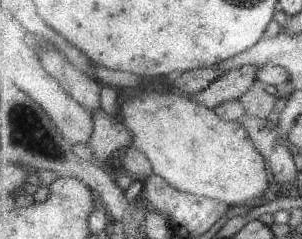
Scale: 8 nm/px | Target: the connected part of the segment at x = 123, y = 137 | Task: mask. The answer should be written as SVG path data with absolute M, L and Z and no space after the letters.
M103 109L93 110L91 113L95 117L95 133L88 146L94 152L94 162L100 164L119 148L133 146L135 136L126 122Z

